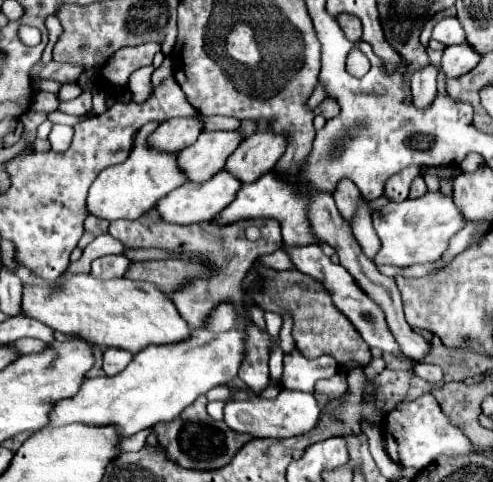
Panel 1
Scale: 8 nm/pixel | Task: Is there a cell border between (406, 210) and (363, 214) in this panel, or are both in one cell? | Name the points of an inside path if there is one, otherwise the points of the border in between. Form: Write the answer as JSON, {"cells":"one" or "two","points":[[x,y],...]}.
{"cells":"two","points":[[373,260],[382,247],[380,238],[378,238],[378,234],[374,230],[372,220],[374,215]]}

